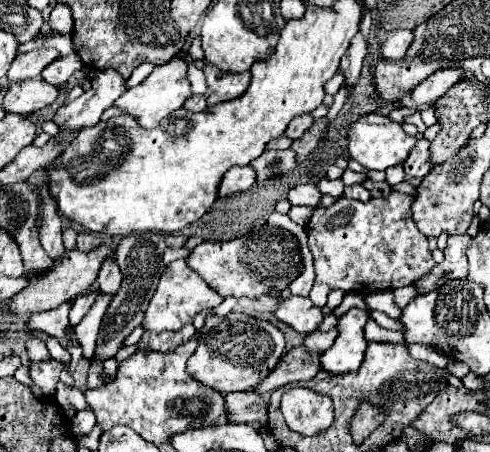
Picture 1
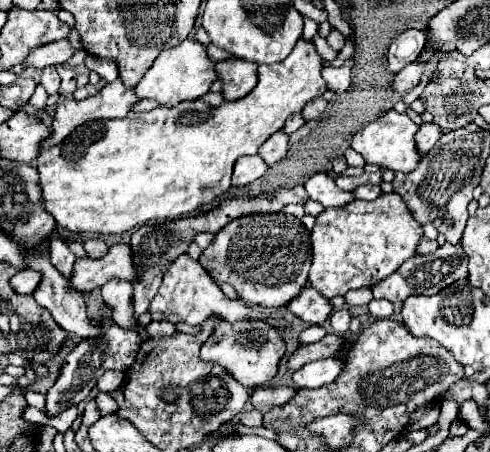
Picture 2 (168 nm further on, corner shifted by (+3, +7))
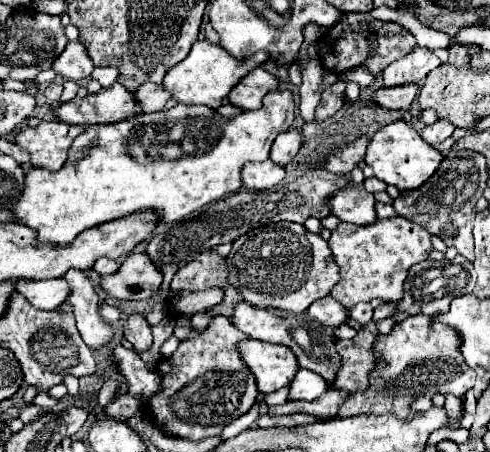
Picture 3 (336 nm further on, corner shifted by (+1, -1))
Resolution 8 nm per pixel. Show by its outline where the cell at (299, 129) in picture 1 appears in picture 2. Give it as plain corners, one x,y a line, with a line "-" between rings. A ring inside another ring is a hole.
315,98
315,100
311,100
309,104
305,104
305,108
301,110
301,116
303,116
303,120
305,122
309,122
309,120
313,120
313,118
317,118
323,110
325,110
325,100
323,98

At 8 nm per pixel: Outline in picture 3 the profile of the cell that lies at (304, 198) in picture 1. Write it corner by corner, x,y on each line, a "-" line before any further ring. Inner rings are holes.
363,186
343,188
333,198
329,198
331,214
343,222
351,224
373,224
377,220
375,214
375,198

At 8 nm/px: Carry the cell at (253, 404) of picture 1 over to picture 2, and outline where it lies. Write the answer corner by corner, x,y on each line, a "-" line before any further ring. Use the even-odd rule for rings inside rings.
259,386
249,394
249,404
261,414
265,414
275,406
285,404
293,394
295,390
289,386

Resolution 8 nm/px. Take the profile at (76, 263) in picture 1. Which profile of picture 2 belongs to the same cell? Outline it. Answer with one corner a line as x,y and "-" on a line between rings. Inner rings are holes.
113,244
103,258
77,258
73,266
73,276
69,278
69,286
81,294
91,292
93,288
103,286
111,278
121,278
135,282
137,274
131,262
131,250
127,244

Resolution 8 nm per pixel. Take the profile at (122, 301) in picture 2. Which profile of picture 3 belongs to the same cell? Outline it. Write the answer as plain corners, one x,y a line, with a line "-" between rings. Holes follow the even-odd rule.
129,314
127,322
125,322
125,338
133,344
133,348
137,352
147,352
151,348
151,344
153,344
151,326
139,314

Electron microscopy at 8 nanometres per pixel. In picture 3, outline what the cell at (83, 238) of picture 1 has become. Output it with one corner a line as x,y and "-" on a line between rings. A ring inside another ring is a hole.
99,258
93,266
93,270
101,276
109,276
109,274
115,274
119,270
119,262
115,260
109,260
109,258

